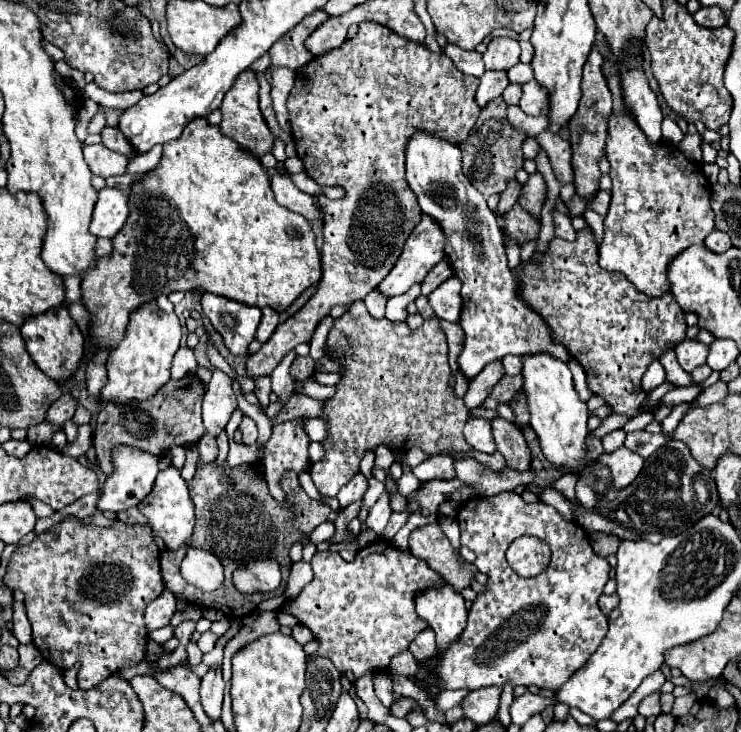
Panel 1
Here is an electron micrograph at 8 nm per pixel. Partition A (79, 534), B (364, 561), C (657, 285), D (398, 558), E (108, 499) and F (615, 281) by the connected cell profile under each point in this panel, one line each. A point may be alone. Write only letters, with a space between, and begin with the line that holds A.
A
B D
C
E
F

